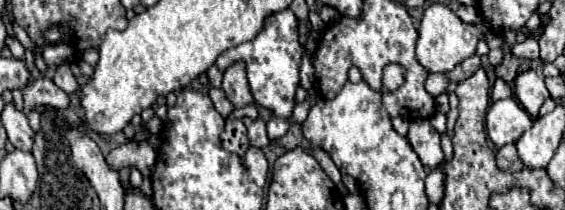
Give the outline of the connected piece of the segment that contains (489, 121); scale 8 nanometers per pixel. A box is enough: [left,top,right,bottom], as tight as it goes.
[486,98,532,148]

